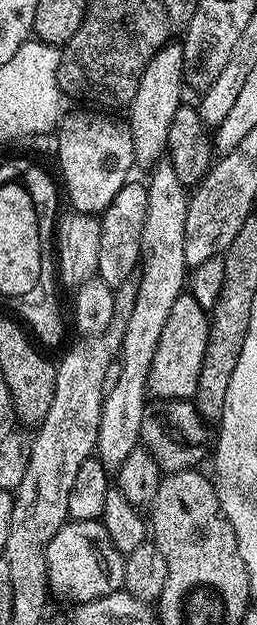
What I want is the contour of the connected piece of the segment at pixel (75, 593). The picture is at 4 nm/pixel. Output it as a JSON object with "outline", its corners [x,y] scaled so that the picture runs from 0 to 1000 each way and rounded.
{"outline":[[[268,830],[179,875],[187,941],[214,954],[222,949],[276,965],[362,962],[397,958],[397,952],[471,947],[482,942],[482,893],[486,886],[467,885],[428,856],[412,856],[393,834]]]}

